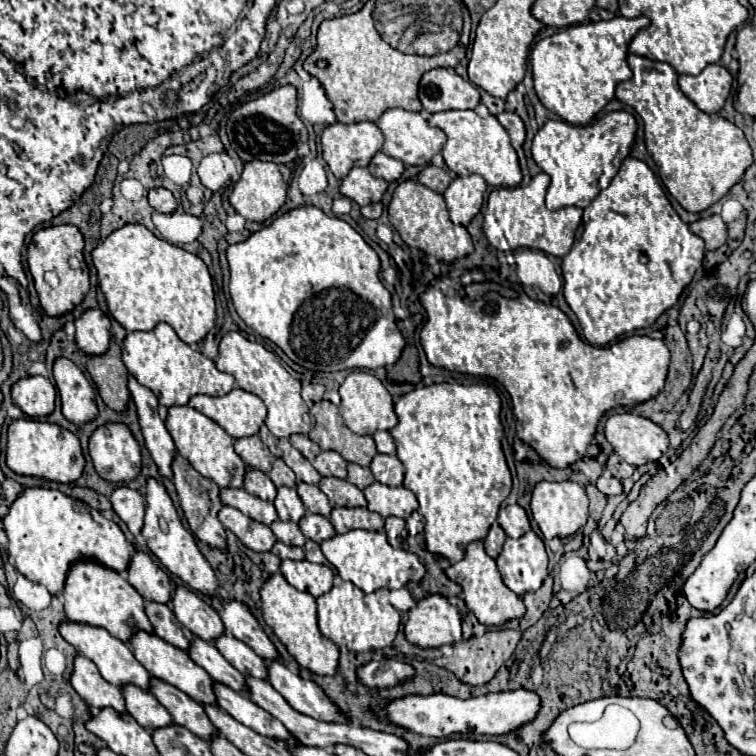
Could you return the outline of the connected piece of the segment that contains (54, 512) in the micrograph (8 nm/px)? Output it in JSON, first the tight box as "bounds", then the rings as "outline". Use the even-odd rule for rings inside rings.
{"bounds":[3,486,135,594],"outline":[[[41,486],[25,488],[17,496],[17,500],[9,506],[7,516],[3,518],[3,526],[5,526],[7,538],[9,538],[9,558],[15,564],[15,568],[25,578],[47,586],[51,594],[59,594],[63,590],[65,576],[67,576],[71,562],[95,560],[95,562],[119,572],[119,570],[125,570],[129,566],[129,558],[135,552],[135,546],[127,542],[121,528],[113,520],[105,520],[105,516],[99,510],[95,510],[89,504],[83,504],[83,502],[79,502],[79,500],[59,492],[59,490],[41,488]]]}

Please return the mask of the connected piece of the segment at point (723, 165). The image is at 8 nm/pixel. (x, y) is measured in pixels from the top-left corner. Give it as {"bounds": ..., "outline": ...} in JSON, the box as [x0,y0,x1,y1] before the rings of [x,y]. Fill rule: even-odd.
{"bounds":[615,54,753,212],"outline":[[[629,54],[627,62],[633,76],[617,84],[615,96],[633,106],[643,118],[645,146],[659,168],[661,182],[687,212],[707,210],[711,204],[723,198],[751,166],[753,156],[749,142],[729,120],[717,114],[709,116],[701,112],[679,90],[677,72],[669,64],[637,54]]]}

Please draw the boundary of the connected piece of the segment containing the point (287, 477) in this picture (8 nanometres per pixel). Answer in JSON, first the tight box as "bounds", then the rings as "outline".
{"bounds":[269,460,295,488],"outline":[[[275,460],[273,462],[273,470],[269,472],[269,478],[273,480],[273,484],[279,488],[279,486],[289,486],[289,488],[295,488],[295,474],[293,470],[283,462],[283,460]]]}

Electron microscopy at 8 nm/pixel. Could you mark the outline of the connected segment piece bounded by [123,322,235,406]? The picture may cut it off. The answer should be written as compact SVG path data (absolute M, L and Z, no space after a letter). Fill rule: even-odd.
M165 322L157 324L149 332L129 332L123 342L123 362L129 374L135 376L139 384L151 388L163 406L187 404L195 394L225 396L233 390L235 384L235 378L231 374L219 372L213 360L205 358L199 350L193 350L189 344L185 344Z

